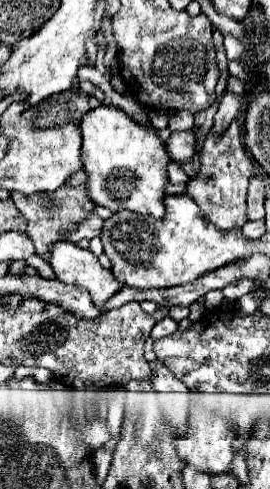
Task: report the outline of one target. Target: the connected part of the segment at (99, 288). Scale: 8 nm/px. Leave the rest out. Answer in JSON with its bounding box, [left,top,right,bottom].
[50,242,124,306]

